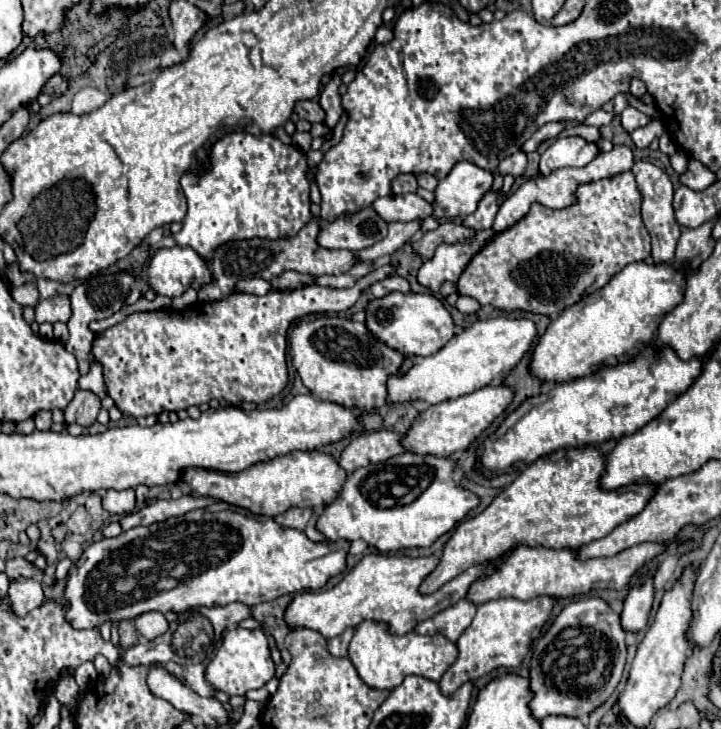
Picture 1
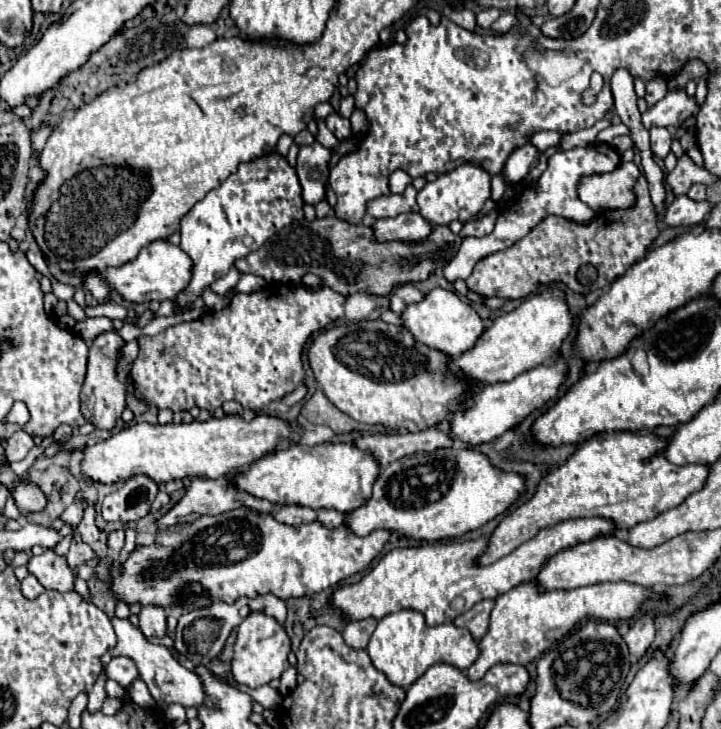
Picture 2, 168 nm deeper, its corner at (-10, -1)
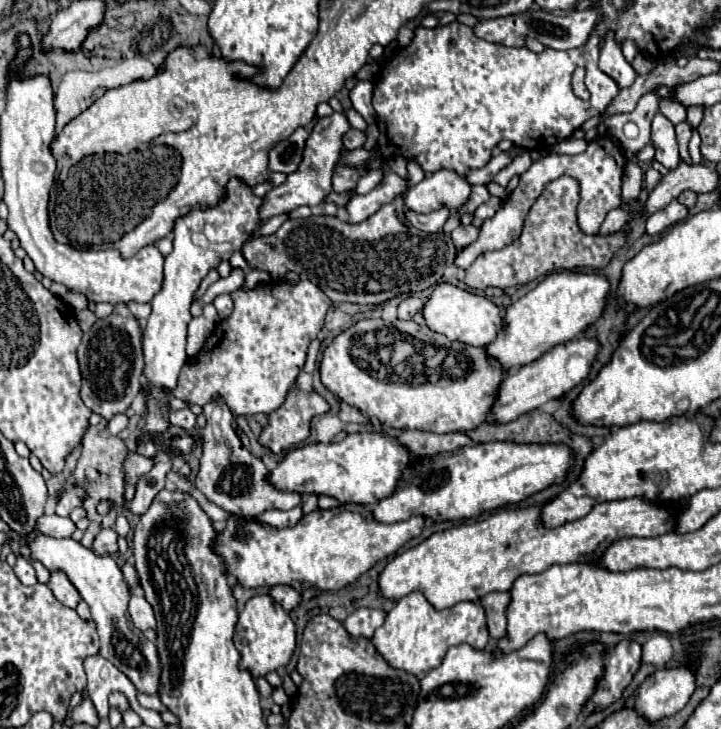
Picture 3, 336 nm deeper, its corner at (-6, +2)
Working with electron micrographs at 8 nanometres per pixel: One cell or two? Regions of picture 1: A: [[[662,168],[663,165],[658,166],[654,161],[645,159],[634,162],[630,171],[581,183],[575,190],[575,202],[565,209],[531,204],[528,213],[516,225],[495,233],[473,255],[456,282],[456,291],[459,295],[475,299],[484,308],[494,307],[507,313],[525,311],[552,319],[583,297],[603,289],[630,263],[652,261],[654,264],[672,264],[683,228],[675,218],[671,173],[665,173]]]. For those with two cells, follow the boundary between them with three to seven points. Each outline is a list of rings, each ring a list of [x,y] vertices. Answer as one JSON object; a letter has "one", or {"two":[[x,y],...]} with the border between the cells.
{"A":{"two":[[630,169],[641,195],[640,213],[641,220],[650,237],[650,260]]}}

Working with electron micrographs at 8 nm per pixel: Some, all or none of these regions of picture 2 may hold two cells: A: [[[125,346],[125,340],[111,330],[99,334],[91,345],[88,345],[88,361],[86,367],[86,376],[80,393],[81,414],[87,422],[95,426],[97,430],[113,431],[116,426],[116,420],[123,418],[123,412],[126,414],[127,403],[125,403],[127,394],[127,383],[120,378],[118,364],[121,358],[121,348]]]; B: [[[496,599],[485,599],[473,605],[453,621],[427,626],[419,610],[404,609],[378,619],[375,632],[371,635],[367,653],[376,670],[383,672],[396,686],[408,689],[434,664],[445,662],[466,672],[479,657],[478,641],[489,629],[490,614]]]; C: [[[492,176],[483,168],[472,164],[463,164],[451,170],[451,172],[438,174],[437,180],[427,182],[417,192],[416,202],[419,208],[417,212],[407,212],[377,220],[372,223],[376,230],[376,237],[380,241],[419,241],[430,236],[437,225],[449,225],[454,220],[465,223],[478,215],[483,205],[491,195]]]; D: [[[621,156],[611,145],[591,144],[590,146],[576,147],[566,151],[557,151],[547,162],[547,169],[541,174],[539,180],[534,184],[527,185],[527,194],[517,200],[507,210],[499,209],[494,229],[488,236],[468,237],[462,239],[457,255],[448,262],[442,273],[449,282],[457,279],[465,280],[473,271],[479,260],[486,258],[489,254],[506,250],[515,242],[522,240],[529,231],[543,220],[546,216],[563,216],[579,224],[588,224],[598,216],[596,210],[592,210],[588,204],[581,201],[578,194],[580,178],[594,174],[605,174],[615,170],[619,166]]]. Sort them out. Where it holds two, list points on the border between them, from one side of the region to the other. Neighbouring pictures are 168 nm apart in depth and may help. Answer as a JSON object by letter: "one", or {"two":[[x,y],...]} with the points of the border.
{"A":"one","B":{"two":[[451,621],[456,625],[466,628],[478,640]]},"C":{"two":[[419,210],[426,219],[435,227]]},"D":"one"}

